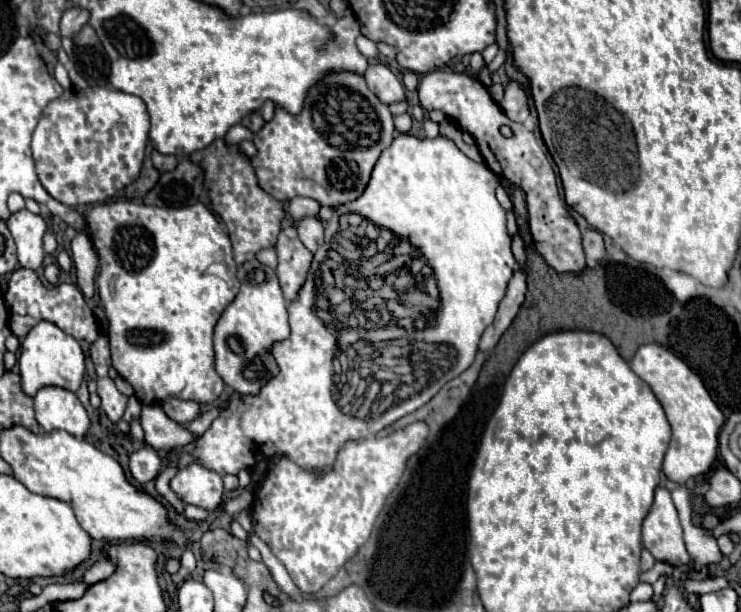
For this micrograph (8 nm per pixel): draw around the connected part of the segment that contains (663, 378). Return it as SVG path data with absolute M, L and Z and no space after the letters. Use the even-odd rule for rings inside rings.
M657 343L641 345L631 361L631 369L651 387L661 407L665 409L667 421L671 423L673 435L663 459L663 473L667 475L667 479L683 485L687 479L707 473L717 455L717 437L725 417L713 403L701 379L679 357Z

